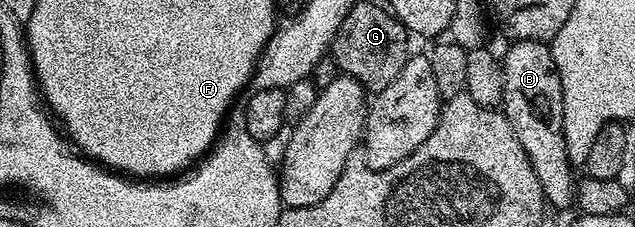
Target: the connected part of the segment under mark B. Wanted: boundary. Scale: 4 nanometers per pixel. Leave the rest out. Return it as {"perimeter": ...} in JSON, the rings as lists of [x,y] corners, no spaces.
{"perimeter":[[[519,39],[510,42],[505,55],[501,59],[501,72],[503,73],[503,97],[499,104],[500,110],[512,125],[517,134],[519,145],[527,153],[531,165],[535,169],[537,186],[540,194],[544,195],[545,202],[550,208],[565,207],[572,204],[575,199],[574,168],[567,157],[567,145],[563,138],[563,89],[557,66],[553,60],[553,53],[548,42],[540,39]]]}

